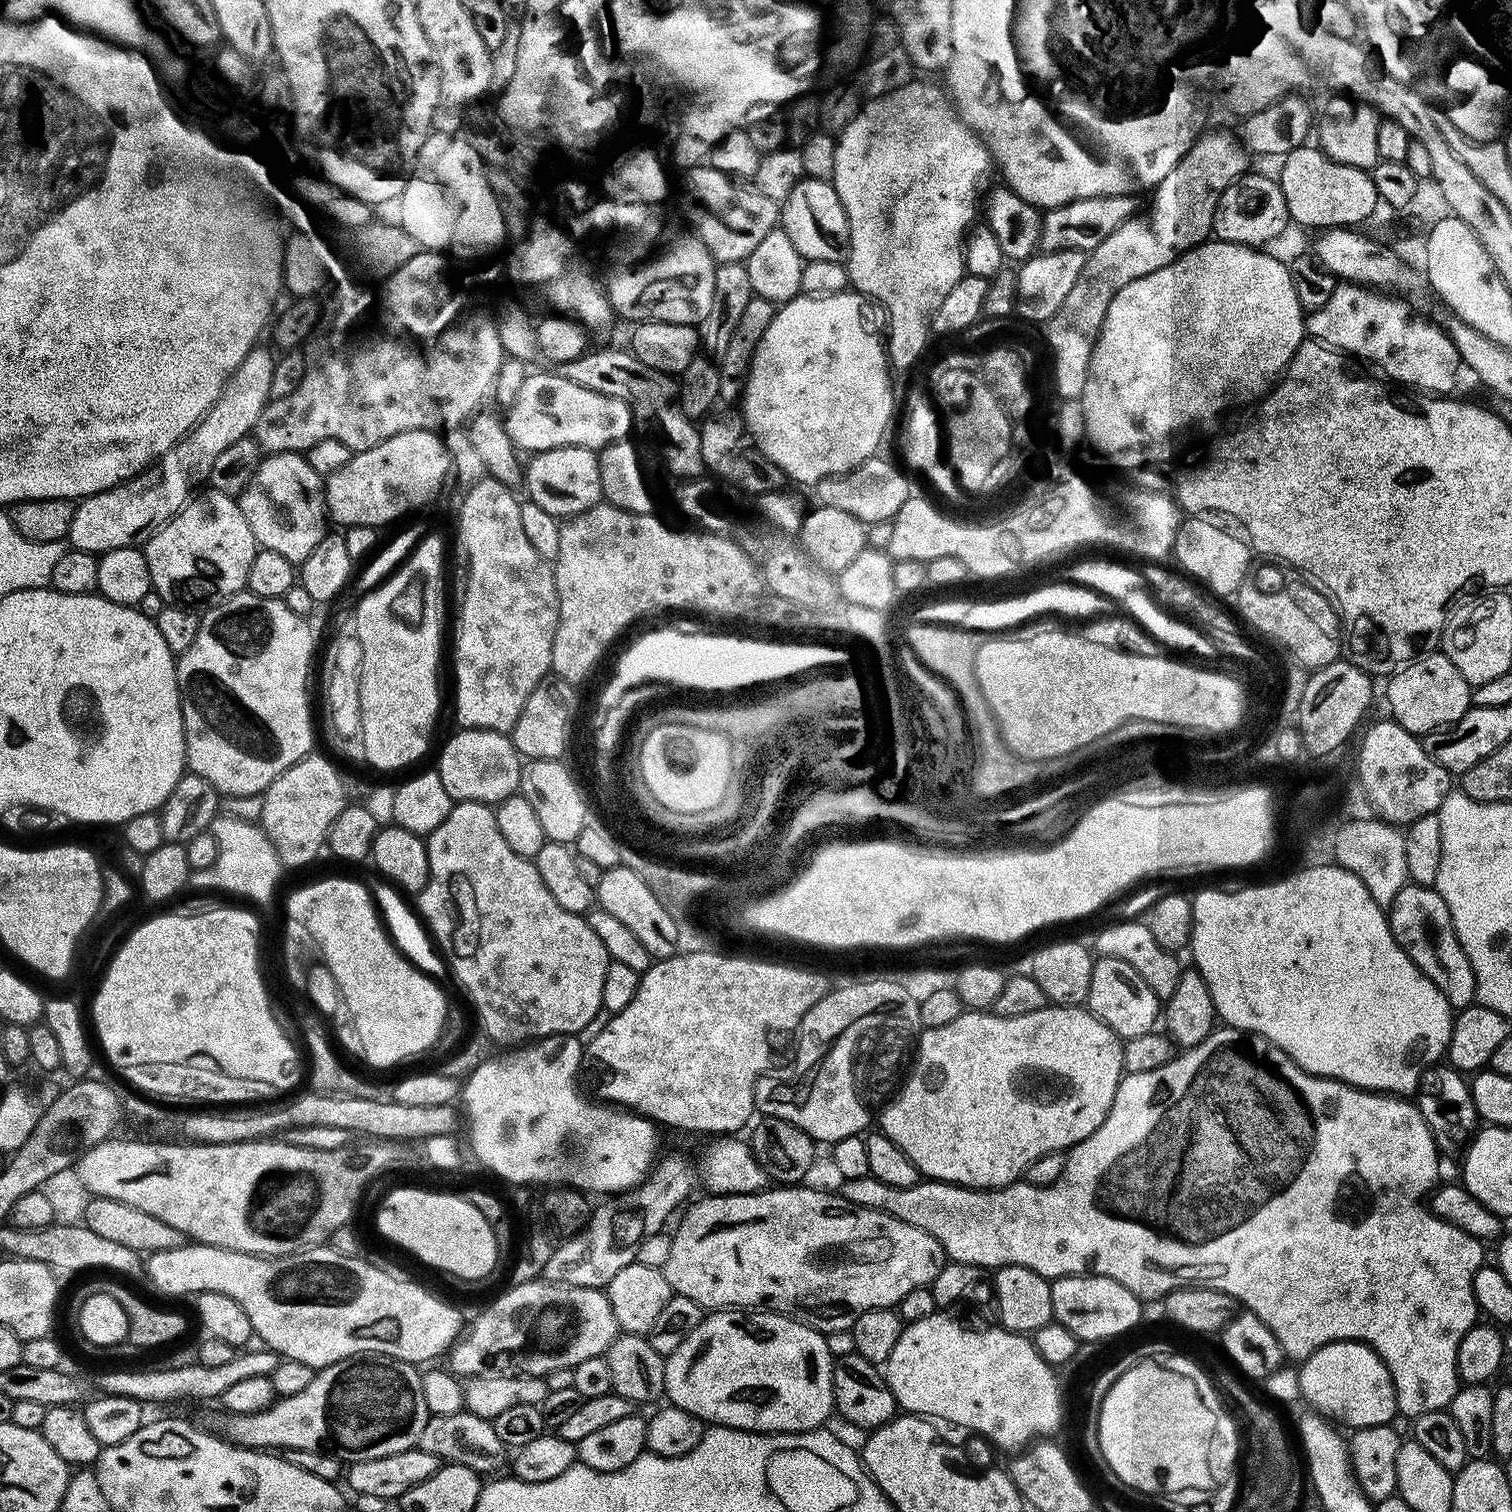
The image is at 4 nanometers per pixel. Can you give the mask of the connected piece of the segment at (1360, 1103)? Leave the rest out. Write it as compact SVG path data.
M1224 1026L1221 1029L1224 1044L1217 1038L1209 1038L1181 1051L1167 1064L1158 1066L1158 1070L1129 1072L1121 1076L1116 1097L1102 1126L1098 1126L1094 1134L1067 1153L1068 1161L1062 1178L1048 1188L1039 1188L1027 1182L1008 1184L1005 1188L963 1188L961 1184L944 1184L940 1180L928 1180L909 1188L895 1188L886 1186L886 1182L878 1182L869 1174L861 1180L844 1180L838 1188L839 1195L858 1206L885 1212L910 1226L918 1226L918 1230L926 1230L926 1234L943 1246L944 1255L949 1261L975 1264L981 1270L1017 1264L1045 1278L1085 1274L1109 1276L1114 1278L1114 1282L1122 1282L1122 1286L1126 1286L1126 1290L1142 1302L1163 1301L1164 1297L1179 1288L1213 1288L1216 1292L1231 1296L1237 1305L1254 1313L1265 1323L1280 1343L1285 1357L1307 1358L1327 1344L1343 1339L1356 1340L1374 1349L1390 1370L1395 1386L1396 1408L1401 1417L1415 1420L1422 1414L1445 1411L1460 1387L1457 1354L1462 1338L1478 1324L1478 1305L1472 1279L1477 1270L1485 1267L1486 1260L1485 1245L1479 1239L1444 1221L1426 1207L1425 1197L1440 1180L1437 1137L1429 1121L1411 1104L1411 1099L1383 1092L1366 1092L1363 1088L1343 1084L1341 1080L1311 1076L1266 1038L1255 1036L1252 1032L1241 1032L1238 1028Z

